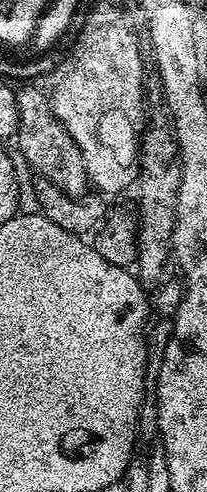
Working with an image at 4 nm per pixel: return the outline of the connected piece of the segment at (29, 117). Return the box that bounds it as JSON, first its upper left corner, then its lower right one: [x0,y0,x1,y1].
[18,87,89,199]

